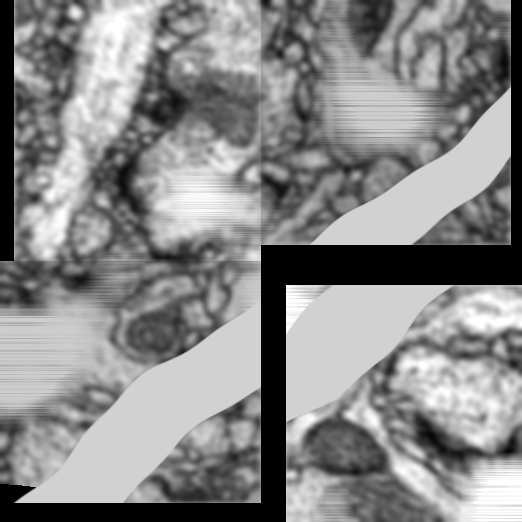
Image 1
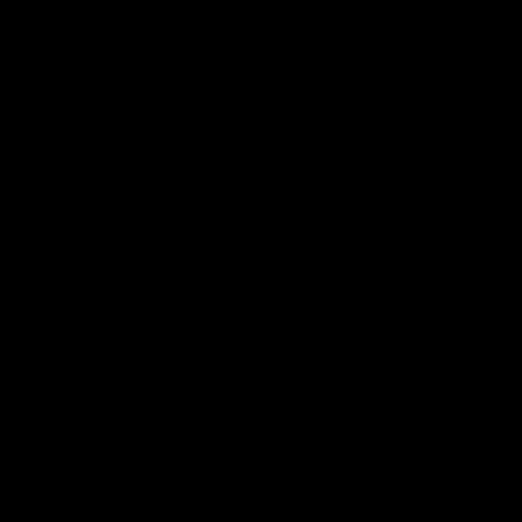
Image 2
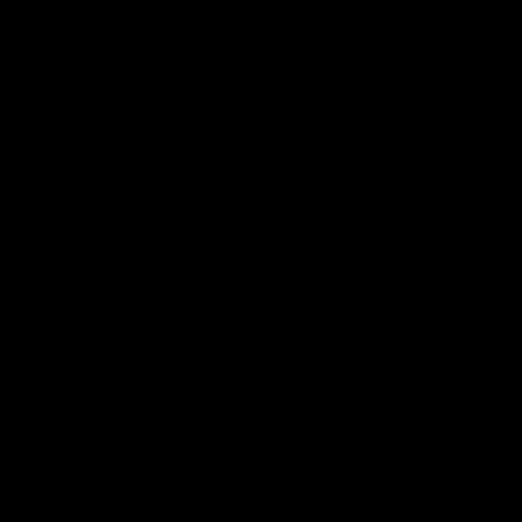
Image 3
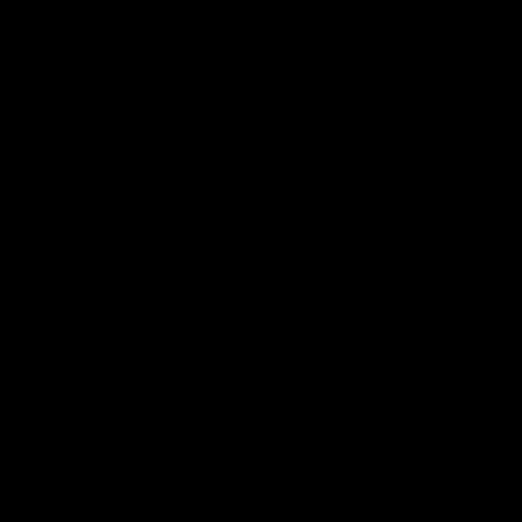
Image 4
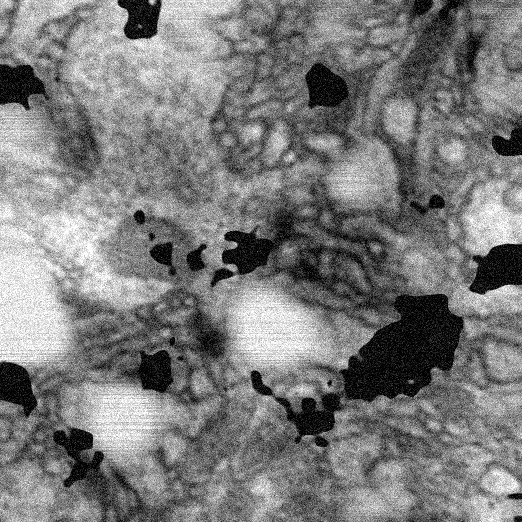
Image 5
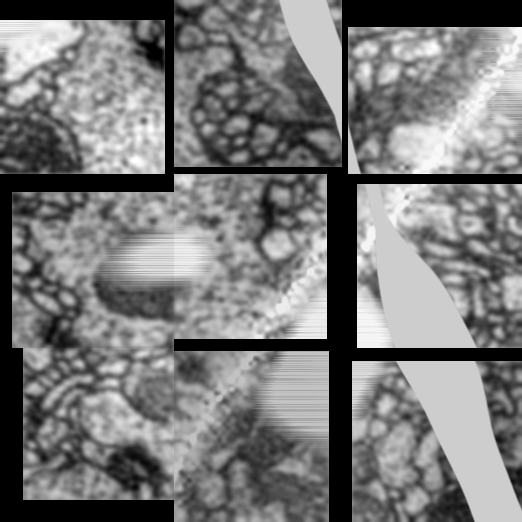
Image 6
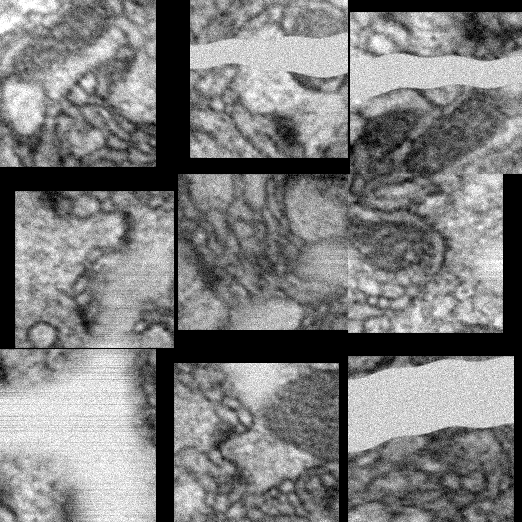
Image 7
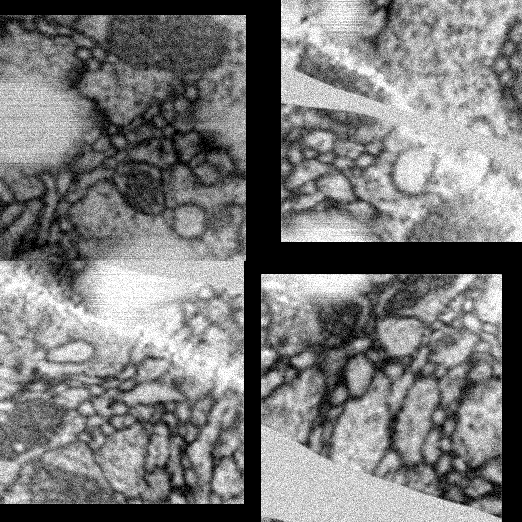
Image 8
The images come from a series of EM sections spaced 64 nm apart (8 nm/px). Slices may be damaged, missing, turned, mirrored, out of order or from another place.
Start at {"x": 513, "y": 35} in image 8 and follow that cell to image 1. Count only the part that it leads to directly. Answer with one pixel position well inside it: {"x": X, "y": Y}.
{"x": 316, "y": 10}

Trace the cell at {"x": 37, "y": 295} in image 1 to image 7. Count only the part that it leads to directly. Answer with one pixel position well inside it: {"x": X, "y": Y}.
{"x": 266, "y": 86}

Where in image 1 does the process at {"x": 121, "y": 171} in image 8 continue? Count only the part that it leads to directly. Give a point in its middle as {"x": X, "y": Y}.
{"x": 151, "y": 326}

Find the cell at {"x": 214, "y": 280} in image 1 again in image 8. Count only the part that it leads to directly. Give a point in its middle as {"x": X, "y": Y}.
{"x": 209, "y": 176}

